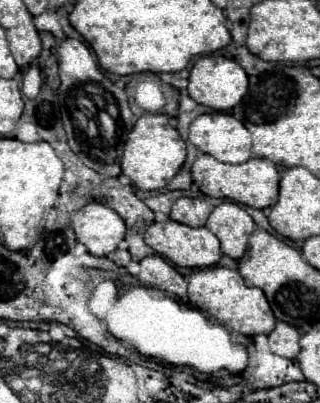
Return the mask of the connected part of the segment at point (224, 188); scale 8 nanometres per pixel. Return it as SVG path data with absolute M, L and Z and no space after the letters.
M198 152L196 162L192 166L192 178L198 184L198 188L206 196L212 196L212 198L228 198L228 200L242 202L242 204L248 204L248 206L254 206L260 210L274 206L278 200L278 186L280 186L278 169L272 162L256 158L256 156L244 164L234 166L234 164L220 162L210 154Z

